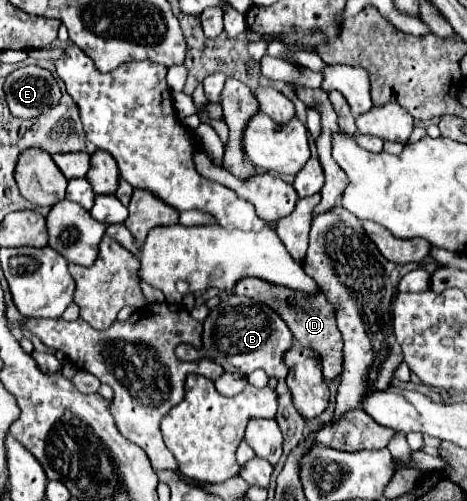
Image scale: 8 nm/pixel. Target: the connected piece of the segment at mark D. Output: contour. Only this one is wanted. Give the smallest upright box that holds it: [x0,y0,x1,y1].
[235,278,343,380]

